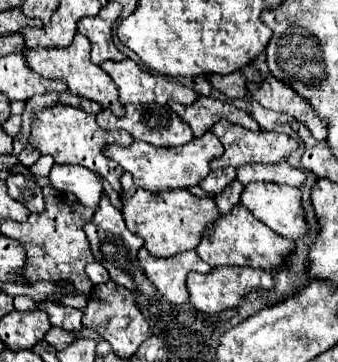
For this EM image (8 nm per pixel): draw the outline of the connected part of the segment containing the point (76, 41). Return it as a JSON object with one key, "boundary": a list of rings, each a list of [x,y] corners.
{"boundary":[[[77,34],[73,38],[71,46],[67,46],[67,48],[35,48],[35,50],[25,50],[25,56],[27,56],[27,64],[37,74],[65,82],[69,86],[71,94],[93,100],[93,102],[101,104],[103,108],[109,108],[119,118],[125,114],[125,106],[119,102],[117,86],[111,80],[111,76],[89,60],[89,40],[83,34]]]}

